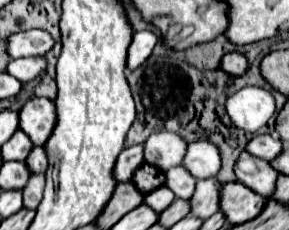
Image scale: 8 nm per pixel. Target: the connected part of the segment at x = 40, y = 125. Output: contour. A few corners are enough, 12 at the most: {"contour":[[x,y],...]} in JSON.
{"contour":[[48,97],[26,101],[20,129],[44,145],[56,127],[56,103]]}

